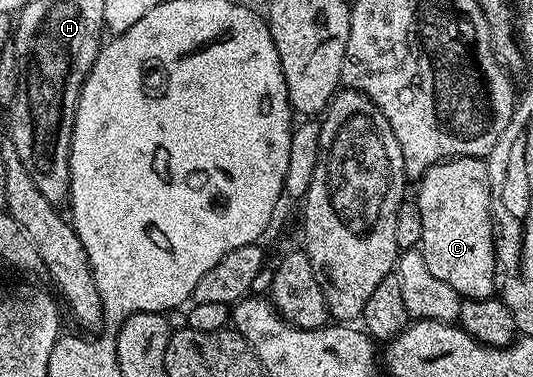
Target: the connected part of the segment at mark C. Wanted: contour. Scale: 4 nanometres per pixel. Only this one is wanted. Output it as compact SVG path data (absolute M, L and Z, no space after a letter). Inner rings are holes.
M451 157L449 161L440 161L434 167L430 167L425 171L423 177L419 178L418 185L420 190L414 194L414 200L418 211L422 211L422 239L418 246L421 253L426 259L426 267L430 267L430 272L436 278L442 279L442 283L450 283L450 287L454 287L454 291L458 291L461 298L482 299L483 297L491 297L497 292L498 277L496 281L496 245L492 242L492 229L494 230L494 202L492 200L492 188L490 187L490 175L488 174L487 160L479 157Z

